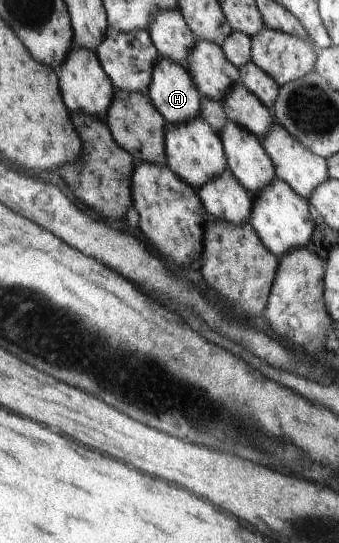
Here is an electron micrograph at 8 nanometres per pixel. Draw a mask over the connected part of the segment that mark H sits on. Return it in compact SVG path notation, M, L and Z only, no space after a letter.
M158 54L147 96L166 119L167 126L199 117L201 94L184 64L172 62L161 54Z

